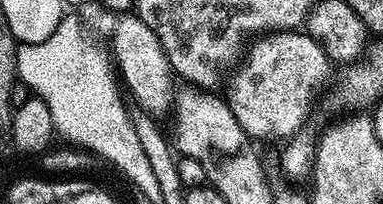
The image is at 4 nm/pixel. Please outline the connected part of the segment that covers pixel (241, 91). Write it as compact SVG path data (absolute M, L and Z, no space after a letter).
M298 29L263 34L249 47L246 60L239 65L230 84L229 79L225 84L224 98L236 121L240 121L240 129L244 129L251 140L259 141L266 131L291 130L290 111L309 105L314 90L329 75L332 61L312 36Z

